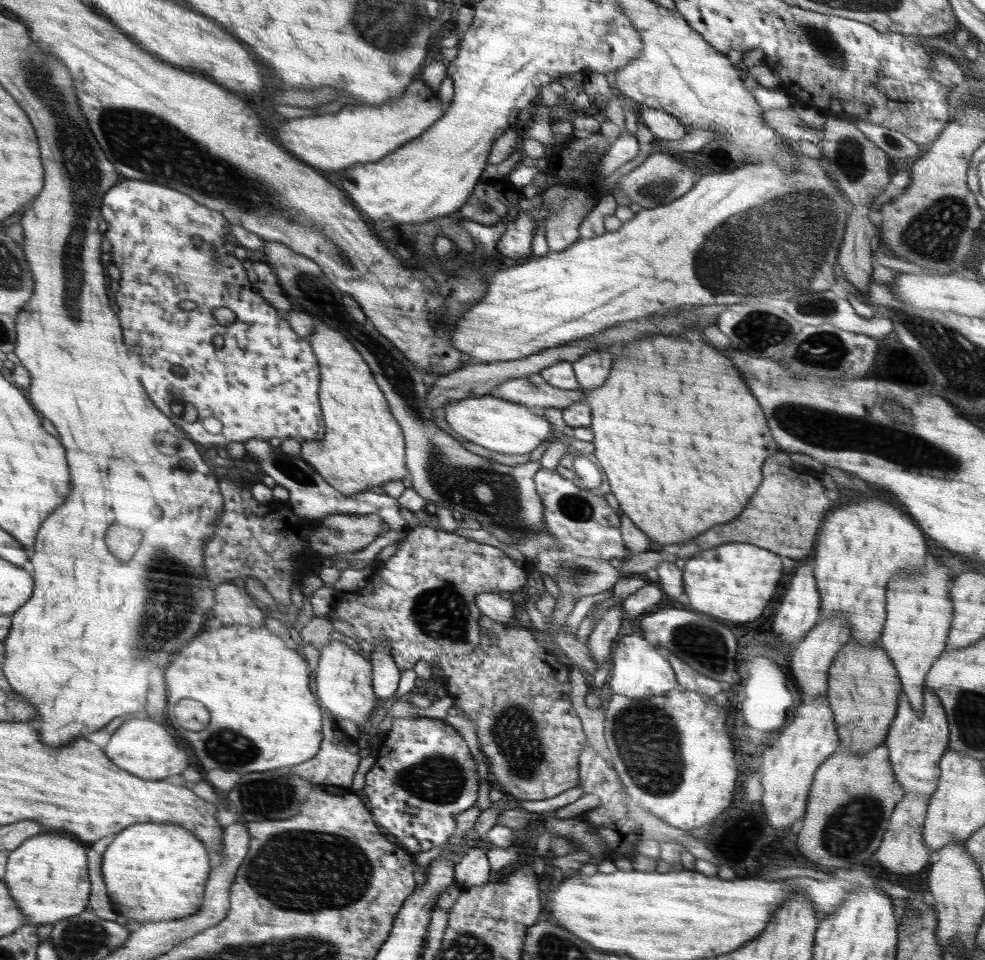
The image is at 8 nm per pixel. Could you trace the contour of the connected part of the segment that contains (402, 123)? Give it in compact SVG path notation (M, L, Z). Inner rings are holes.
M419 80L406 88L404 95L400 95L397 99L390 99L388 103L378 106L350 106L350 108L342 108L338 114L288 120L278 128L278 136L280 136L282 146L286 146L290 152L294 152L300 160L306 160L310 166L316 166L322 170L340 170L340 168L352 166L356 162L376 162L380 158L384 159L384 156L393 154L405 144L420 139L444 116L445 112L440 108L438 91L433 91L428 84L425 84L425 81Z

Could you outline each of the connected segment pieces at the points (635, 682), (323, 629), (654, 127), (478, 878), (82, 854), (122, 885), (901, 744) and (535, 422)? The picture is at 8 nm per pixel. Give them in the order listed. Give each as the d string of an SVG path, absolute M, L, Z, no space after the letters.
M632 634L615 643L612 671L608 682L614 694L622 694L628 698L662 696L678 686L674 670L666 656L659 653L657 646L650 645L650 638L642 634Z
M314 616L311 622L308 622L303 628L301 637L302 644L310 645L319 651L323 649L325 644L328 644L333 640L341 640L346 643L350 649L353 649L356 652L362 652L362 656L370 656L370 662L372 661L371 655L361 649L357 640L334 631L334 628L330 623L330 617L328 616Z
M643 106L640 114L644 127L650 129L654 138L660 141L681 140L688 134L689 127L667 112Z
M472 847L464 852L454 867L454 876L459 886L482 886L493 878L486 850Z
M32 836L9 853L5 869L1 880L9 884L13 899L24 912L25 925L53 924L80 914L88 906L90 880L86 870L86 848L66 836Z
M146 822L133 824L115 835L103 854L101 875L114 910L139 925L181 919L200 910L214 865L210 850L196 833L176 823Z
M925 689L923 697L923 712L916 713L910 706L908 697L901 691L896 716L890 724L885 742L895 779L905 792L931 796L939 781L940 759L949 747L949 724L938 696Z
M493 395L452 401L444 409L444 417L454 432L458 432L460 436L474 444L502 454L529 454L542 442L550 440L552 443L564 433L552 429L552 425L542 412Z

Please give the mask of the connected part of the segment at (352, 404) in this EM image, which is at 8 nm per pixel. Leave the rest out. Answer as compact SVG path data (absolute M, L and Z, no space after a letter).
M329 325L316 326L310 344L314 344L313 351L321 367L320 402L326 430L321 440L300 442L300 457L342 494L358 494L372 486L402 480L406 476L403 430L389 408L389 401L382 396L380 385L374 382L369 364L348 337Z

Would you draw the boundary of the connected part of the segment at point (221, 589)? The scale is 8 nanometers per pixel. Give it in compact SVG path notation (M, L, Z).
M226 581L218 584L214 592L216 606L220 606L212 608L216 618L222 618L222 622L238 622L252 628L264 626L264 614L243 587L236 588L234 582Z

